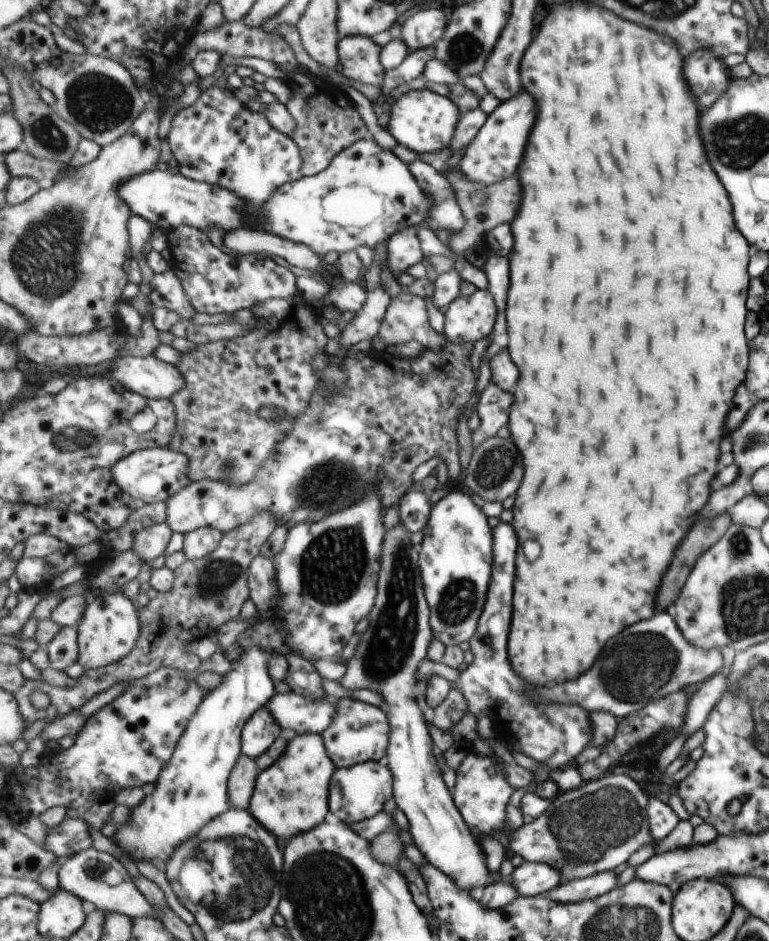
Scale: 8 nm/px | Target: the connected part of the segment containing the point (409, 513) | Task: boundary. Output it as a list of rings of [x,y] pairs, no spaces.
[[[417,486],[399,500],[401,523],[411,533],[421,532],[429,522],[433,507],[431,500],[429,500],[429,494],[420,486]]]

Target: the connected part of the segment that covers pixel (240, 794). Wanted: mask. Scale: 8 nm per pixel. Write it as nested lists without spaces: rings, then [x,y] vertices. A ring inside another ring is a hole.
[[[243,754],[240,756],[228,780],[229,798],[235,808],[243,810],[250,808],[260,771],[255,759]]]

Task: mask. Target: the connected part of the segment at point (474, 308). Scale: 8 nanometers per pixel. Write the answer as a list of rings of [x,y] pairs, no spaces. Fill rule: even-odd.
[[[487,289],[456,298],[447,308],[444,335],[455,344],[487,338],[497,322],[496,298]]]

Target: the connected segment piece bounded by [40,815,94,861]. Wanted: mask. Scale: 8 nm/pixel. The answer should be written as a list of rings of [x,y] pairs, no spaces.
[[[79,815],[67,817],[59,826],[49,827],[46,839],[40,845],[53,851],[63,861],[93,847],[94,842],[87,822]]]

